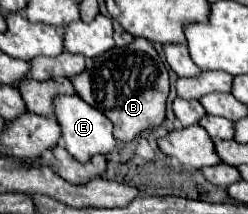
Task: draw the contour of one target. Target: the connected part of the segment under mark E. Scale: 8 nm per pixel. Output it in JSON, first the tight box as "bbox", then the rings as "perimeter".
{"bbox":[53,95,117,161],"perimeter":[[[57,95],[53,99],[53,111],[55,111],[55,119],[61,127],[61,139],[63,139],[63,147],[79,161],[87,161],[91,155],[95,153],[109,153],[115,149],[117,141],[113,137],[113,125],[109,123],[109,119],[97,111],[95,107],[91,107],[89,103],[85,103],[79,95]]]}

